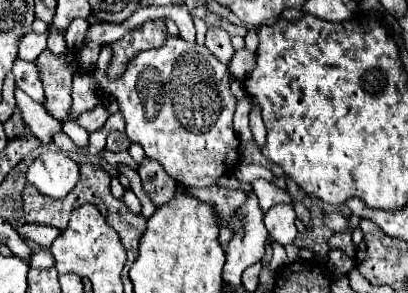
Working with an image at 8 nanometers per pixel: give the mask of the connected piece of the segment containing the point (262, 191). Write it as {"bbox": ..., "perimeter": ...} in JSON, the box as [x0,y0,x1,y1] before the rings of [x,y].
{"bbox":[252,180,292,212],"perimeter":[[[254,180],[252,186],[254,186],[254,192],[256,192],[264,212],[268,212],[274,204],[290,204],[292,202],[292,196],[286,190],[274,186],[268,180]]]}

